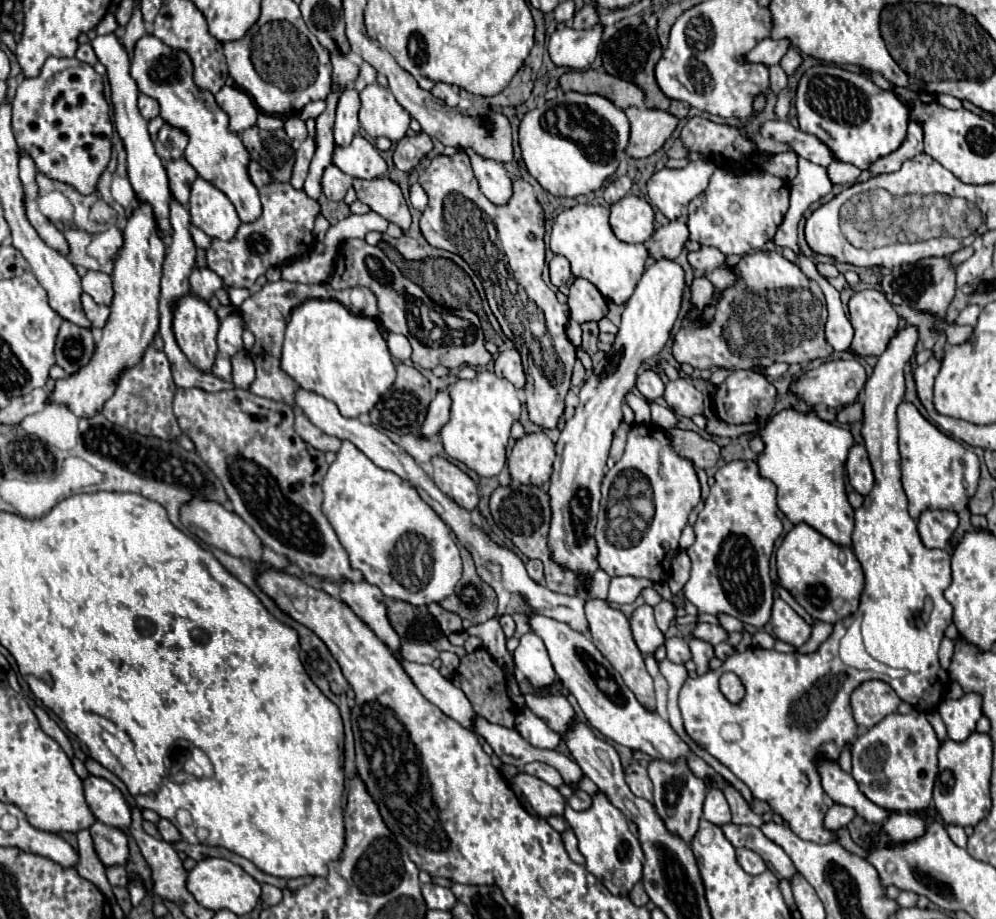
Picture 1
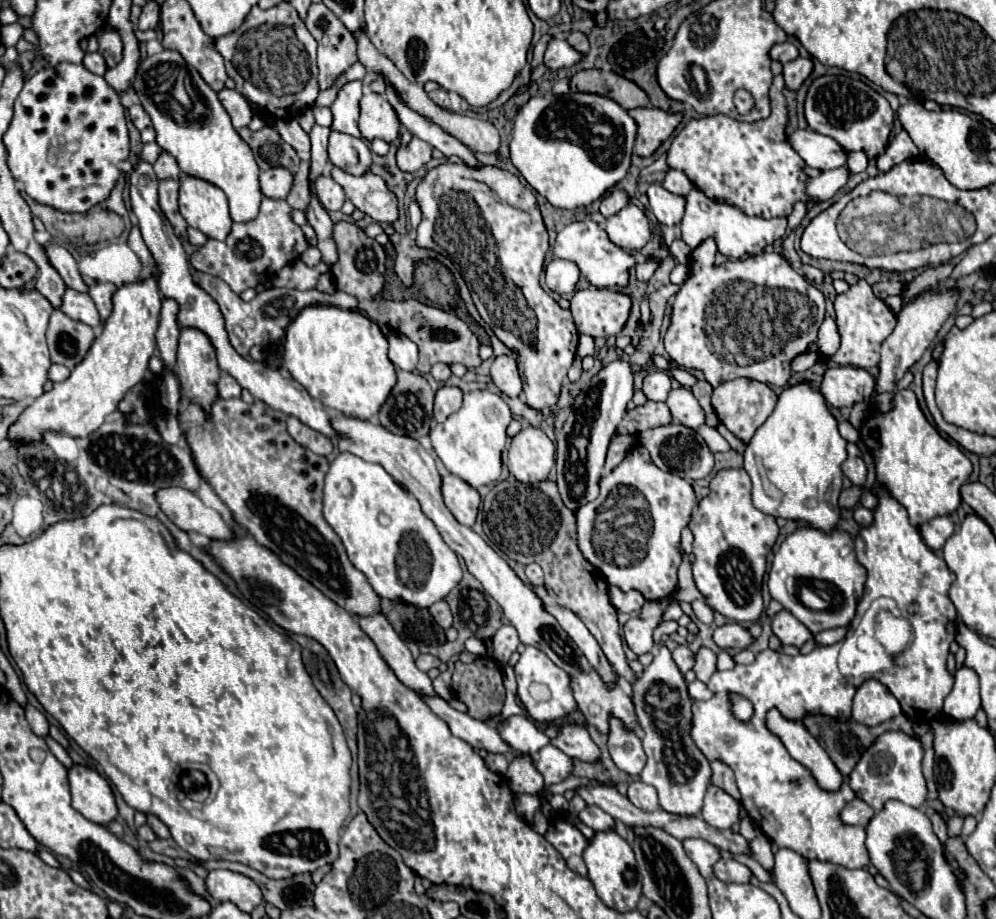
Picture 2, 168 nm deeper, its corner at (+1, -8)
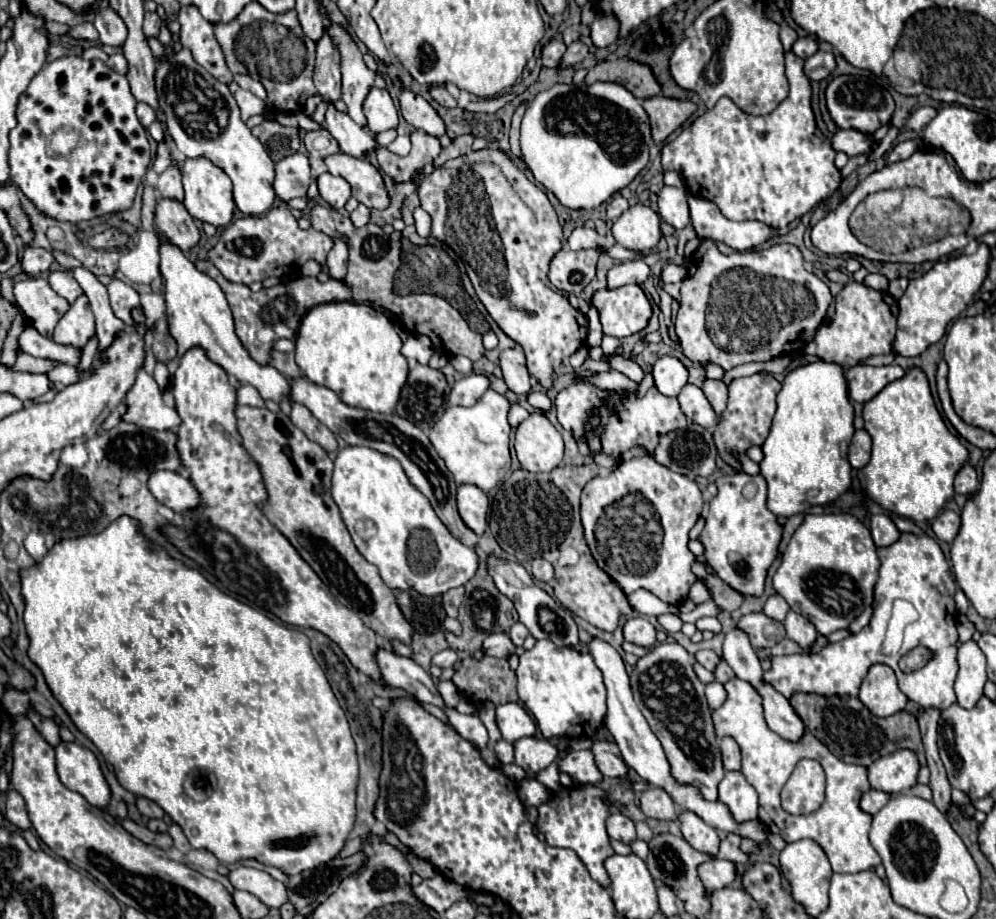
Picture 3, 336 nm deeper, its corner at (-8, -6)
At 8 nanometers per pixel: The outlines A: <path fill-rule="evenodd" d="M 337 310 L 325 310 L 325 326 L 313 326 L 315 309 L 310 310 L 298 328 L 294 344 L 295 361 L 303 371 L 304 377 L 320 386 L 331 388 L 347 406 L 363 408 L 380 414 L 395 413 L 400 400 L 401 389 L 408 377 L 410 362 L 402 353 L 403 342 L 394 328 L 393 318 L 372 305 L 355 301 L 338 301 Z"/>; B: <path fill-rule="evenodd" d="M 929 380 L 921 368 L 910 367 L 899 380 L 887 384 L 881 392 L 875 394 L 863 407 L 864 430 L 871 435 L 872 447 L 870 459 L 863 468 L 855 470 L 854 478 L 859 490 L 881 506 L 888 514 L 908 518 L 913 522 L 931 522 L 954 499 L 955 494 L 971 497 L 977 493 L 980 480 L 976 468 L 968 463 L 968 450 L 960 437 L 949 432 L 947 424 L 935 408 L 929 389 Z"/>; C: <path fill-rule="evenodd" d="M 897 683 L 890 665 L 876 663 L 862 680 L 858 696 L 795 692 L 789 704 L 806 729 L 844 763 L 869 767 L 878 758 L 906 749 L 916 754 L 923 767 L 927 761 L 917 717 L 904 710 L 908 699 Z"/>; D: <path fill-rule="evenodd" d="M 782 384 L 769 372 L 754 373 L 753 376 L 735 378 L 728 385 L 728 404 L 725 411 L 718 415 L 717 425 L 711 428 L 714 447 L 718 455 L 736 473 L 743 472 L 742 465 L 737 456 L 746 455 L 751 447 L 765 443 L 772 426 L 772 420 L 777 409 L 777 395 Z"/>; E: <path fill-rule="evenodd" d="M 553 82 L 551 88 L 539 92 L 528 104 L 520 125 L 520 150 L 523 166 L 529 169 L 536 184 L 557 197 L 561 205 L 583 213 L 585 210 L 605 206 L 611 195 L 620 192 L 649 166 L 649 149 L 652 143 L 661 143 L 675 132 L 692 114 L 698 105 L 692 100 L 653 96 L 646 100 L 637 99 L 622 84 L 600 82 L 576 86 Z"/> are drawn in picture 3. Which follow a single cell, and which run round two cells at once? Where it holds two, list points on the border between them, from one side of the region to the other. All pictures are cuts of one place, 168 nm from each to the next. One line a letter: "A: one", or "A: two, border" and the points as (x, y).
A: one
B: two, border (967, 463), (954, 475), (953, 489), (956, 493)
C: two, border (858, 696), (858, 699), (877, 716), (893, 715), (903, 709)
D: one
E: two, border (642, 100), (642, 108), (648, 116), (651, 138), (654, 142)

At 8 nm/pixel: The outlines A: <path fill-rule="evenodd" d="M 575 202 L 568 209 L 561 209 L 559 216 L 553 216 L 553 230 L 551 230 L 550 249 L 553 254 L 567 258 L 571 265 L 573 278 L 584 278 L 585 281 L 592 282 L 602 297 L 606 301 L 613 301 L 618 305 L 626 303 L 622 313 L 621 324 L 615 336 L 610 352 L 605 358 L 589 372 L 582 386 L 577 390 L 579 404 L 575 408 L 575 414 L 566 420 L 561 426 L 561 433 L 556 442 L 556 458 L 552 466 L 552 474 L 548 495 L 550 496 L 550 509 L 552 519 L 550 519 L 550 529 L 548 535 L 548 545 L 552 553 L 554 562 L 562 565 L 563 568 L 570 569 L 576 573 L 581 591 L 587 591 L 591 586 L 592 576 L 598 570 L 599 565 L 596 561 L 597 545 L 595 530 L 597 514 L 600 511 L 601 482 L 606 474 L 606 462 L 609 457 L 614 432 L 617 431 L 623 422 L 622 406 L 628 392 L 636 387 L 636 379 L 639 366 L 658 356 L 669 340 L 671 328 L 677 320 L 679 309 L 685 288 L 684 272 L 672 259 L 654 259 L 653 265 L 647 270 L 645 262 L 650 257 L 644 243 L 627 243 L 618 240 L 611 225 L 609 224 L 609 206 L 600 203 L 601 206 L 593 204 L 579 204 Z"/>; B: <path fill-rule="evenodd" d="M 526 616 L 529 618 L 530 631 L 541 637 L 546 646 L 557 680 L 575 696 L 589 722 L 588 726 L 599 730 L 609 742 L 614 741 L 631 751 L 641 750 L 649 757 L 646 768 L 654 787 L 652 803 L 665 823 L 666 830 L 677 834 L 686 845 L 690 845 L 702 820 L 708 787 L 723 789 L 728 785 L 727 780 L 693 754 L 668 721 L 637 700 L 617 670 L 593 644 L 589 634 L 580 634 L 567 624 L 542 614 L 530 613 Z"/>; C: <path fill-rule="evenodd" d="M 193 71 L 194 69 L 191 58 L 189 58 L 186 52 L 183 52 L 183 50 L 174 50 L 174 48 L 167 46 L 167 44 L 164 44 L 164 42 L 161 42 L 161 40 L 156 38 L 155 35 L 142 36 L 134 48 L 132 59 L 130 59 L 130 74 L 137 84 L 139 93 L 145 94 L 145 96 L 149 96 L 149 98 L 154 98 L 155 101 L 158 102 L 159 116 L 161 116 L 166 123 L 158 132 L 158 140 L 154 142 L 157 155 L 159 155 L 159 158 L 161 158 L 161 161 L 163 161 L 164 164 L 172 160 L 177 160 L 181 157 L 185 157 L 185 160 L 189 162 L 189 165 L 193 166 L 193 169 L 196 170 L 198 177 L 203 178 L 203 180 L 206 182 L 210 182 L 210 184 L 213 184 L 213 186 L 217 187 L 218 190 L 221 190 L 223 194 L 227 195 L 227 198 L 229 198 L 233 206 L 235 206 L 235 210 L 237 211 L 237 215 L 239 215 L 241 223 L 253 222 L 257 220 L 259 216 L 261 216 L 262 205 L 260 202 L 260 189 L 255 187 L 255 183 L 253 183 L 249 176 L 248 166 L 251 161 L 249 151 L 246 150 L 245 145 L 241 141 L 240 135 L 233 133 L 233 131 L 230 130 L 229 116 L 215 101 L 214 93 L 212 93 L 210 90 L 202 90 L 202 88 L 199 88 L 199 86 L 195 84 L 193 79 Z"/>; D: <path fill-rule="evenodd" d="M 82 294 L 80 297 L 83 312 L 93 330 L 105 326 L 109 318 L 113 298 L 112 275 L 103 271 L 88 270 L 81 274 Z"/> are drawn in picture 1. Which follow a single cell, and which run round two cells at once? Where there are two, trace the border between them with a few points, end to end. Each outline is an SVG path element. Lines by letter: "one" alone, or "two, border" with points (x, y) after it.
A: two, border (645, 269), (639, 276), (638, 282), (626, 302)
B: two, border (649, 759), (652, 757), (675, 759), (682, 756), (688, 767), (708, 786)
C: two, border (166, 124), (176, 127), (186, 136), (186, 146), (183, 150), (184, 156)
D: two, border (82, 292), (86, 292), (95, 302), (108, 307)

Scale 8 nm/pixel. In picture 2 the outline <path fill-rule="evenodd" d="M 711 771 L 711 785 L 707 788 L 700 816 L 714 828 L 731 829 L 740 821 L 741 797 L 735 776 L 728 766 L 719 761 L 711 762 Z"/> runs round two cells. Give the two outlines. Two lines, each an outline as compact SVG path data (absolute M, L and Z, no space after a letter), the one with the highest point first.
M714 761L711 762L711 771L711 785L717 786L717 788L720 788L731 798L740 802L740 791L738 790L732 770L722 762Z
M709 785L700 816L714 828L731 829L734 823L740 821L739 804L717 786Z

